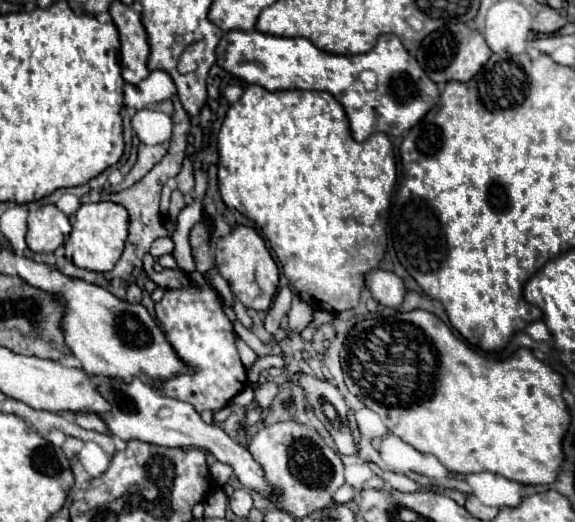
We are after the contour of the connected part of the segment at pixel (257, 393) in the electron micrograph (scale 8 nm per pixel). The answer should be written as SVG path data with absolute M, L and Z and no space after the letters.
M260 382L260 384L256 384L256 386L250 384L250 388L254 390L254 400L252 400L250 406L248 406L250 410L256 410L256 408L266 410L266 408L272 404L274 396L278 394L276 384L272 384L272 382Z

